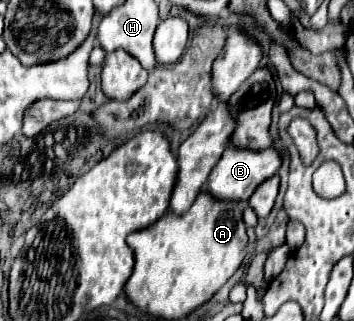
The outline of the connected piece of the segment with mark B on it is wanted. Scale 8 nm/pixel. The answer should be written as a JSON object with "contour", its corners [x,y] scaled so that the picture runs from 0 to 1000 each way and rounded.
{"contour":[[[647,455],[613,517],[596,530],[596,548],[585,561],[585,592],[624,623],[703,623],[703,611],[720,598],[720,586],[749,567],[754,555],[777,548],[799,511],[794,474],[782,461],[749,461],[749,467],[698,467],[698,461],[664,461]]]}

